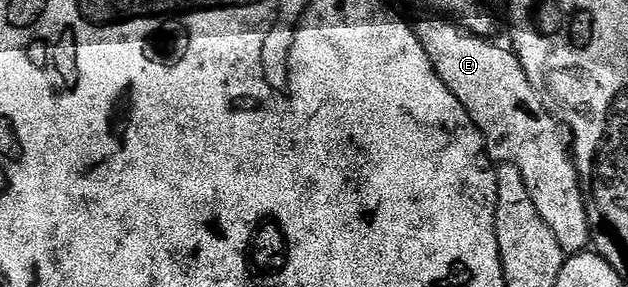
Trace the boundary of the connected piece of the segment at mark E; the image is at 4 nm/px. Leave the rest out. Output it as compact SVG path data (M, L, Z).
M430 18L413 25L418 41L424 46L424 54L432 62L436 74L448 86L452 94L468 110L472 122L480 130L486 143L486 152L491 161L511 164L520 170L524 178L524 186L528 186L528 195L536 205L540 218L548 222L548 230L556 234L556 242L560 242L563 252L577 254L591 247L590 223L586 213L586 203L582 200L582 182L578 178L578 170L574 166L572 144L568 139L565 127L540 102L540 98L532 90L528 82L528 74L524 74L524 66L520 66L518 55L509 47L501 48L493 44L493 39L485 36L474 36L465 28L446 18Z

